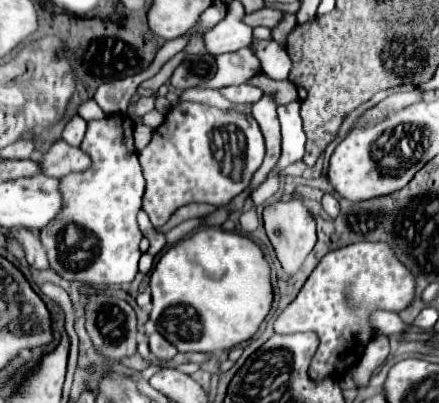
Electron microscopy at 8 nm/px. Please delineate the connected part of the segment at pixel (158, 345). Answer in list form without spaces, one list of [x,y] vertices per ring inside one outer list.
[[[157,331],[149,333],[149,347],[151,353],[161,359],[171,359],[177,355],[177,349],[173,349],[173,345],[169,345],[169,341],[165,341],[165,337],[161,337]]]

